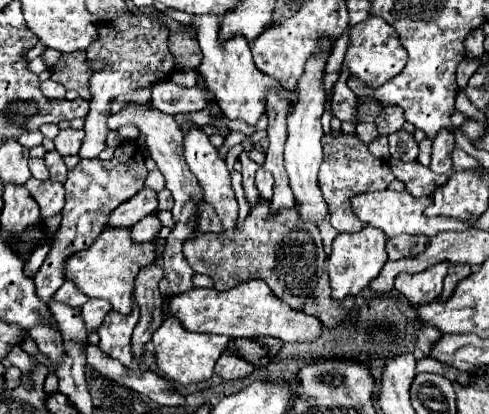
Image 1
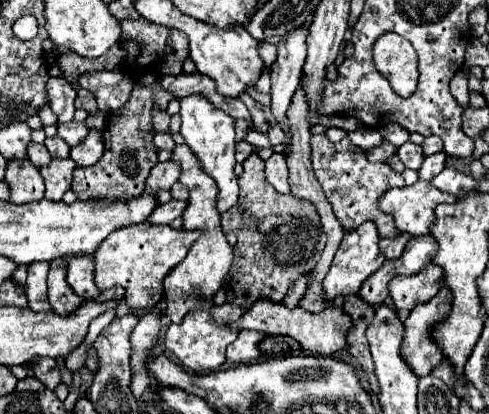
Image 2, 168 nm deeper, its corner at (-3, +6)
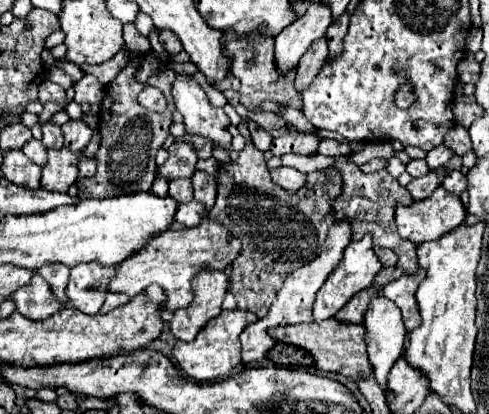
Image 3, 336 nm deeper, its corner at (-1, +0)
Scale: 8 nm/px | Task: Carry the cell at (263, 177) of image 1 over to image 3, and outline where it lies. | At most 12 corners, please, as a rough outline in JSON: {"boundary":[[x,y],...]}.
{"boundary":[[288,168],[270,170],[272,180],[290,192],[306,184],[306,174]]}

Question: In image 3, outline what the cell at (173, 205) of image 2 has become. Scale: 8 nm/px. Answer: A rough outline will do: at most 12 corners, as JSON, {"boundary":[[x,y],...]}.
{"boundary":[[180,204],[176,222],[198,226],[206,216],[204,204]]}

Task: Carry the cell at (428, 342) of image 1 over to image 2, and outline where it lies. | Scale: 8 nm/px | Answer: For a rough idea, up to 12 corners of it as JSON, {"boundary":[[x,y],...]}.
{"boundary":[[440,292],[404,320],[402,356],[416,376],[442,360],[432,326],[452,310],[452,292]]}

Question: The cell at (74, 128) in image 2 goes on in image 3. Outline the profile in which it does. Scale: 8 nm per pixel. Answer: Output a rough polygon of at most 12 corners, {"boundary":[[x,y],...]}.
{"boundary":[[82,120],[62,126],[64,146],[80,152],[92,138]]}

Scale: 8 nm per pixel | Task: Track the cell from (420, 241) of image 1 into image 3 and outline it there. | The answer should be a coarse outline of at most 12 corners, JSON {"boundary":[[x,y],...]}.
{"boundary":[[374,248],[382,266],[396,266],[398,256],[388,248]]}

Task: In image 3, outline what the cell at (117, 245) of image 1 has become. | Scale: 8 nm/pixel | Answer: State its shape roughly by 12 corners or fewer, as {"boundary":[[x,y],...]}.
{"boundary":[[202,220],[166,230],[118,266],[110,292],[160,284],[186,308],[200,270],[226,270],[242,246]]}

